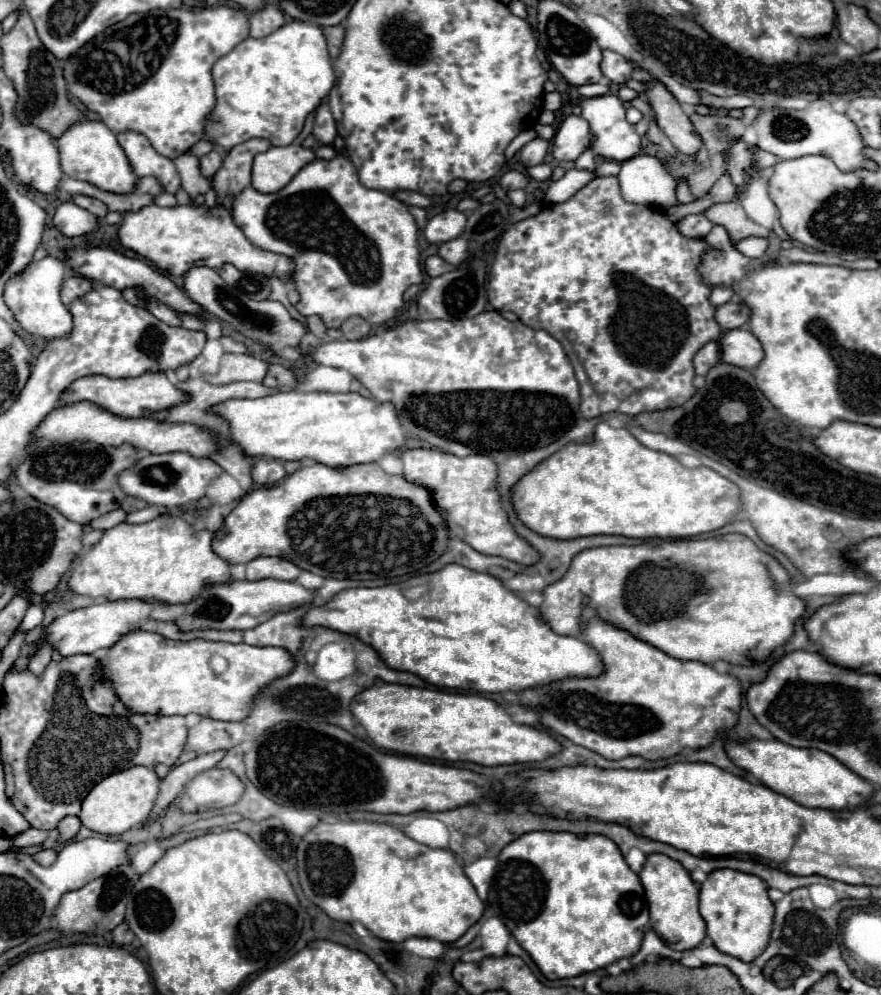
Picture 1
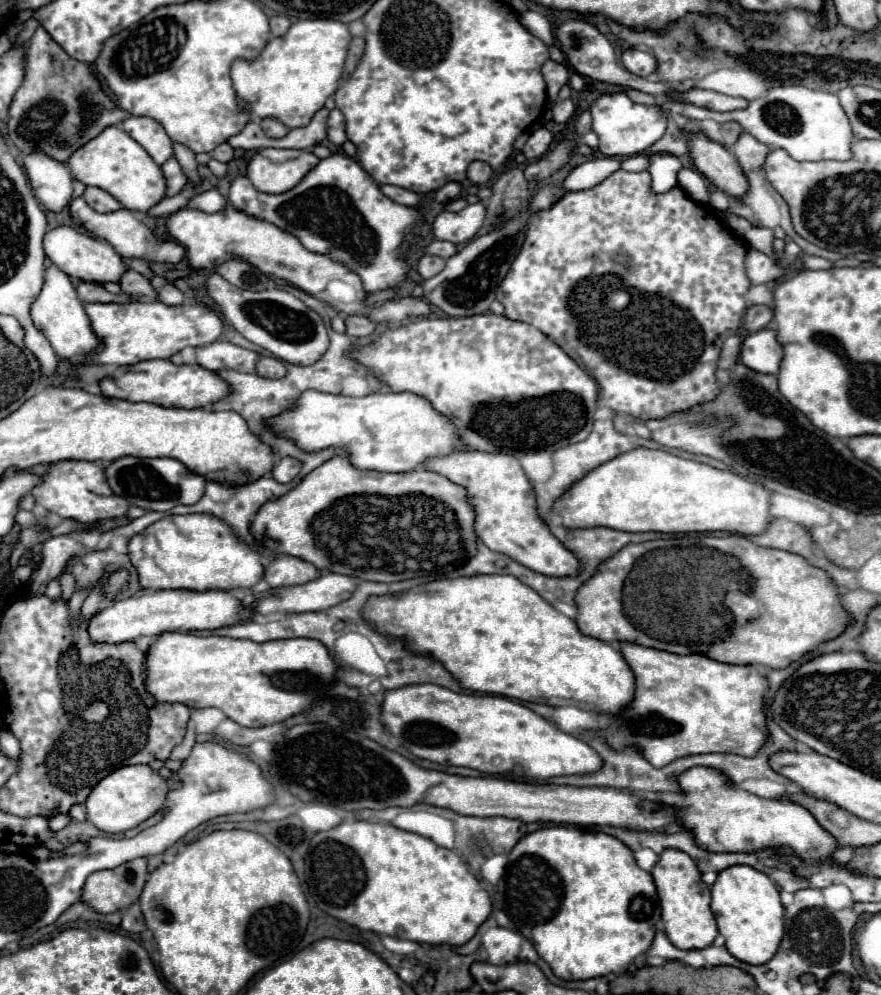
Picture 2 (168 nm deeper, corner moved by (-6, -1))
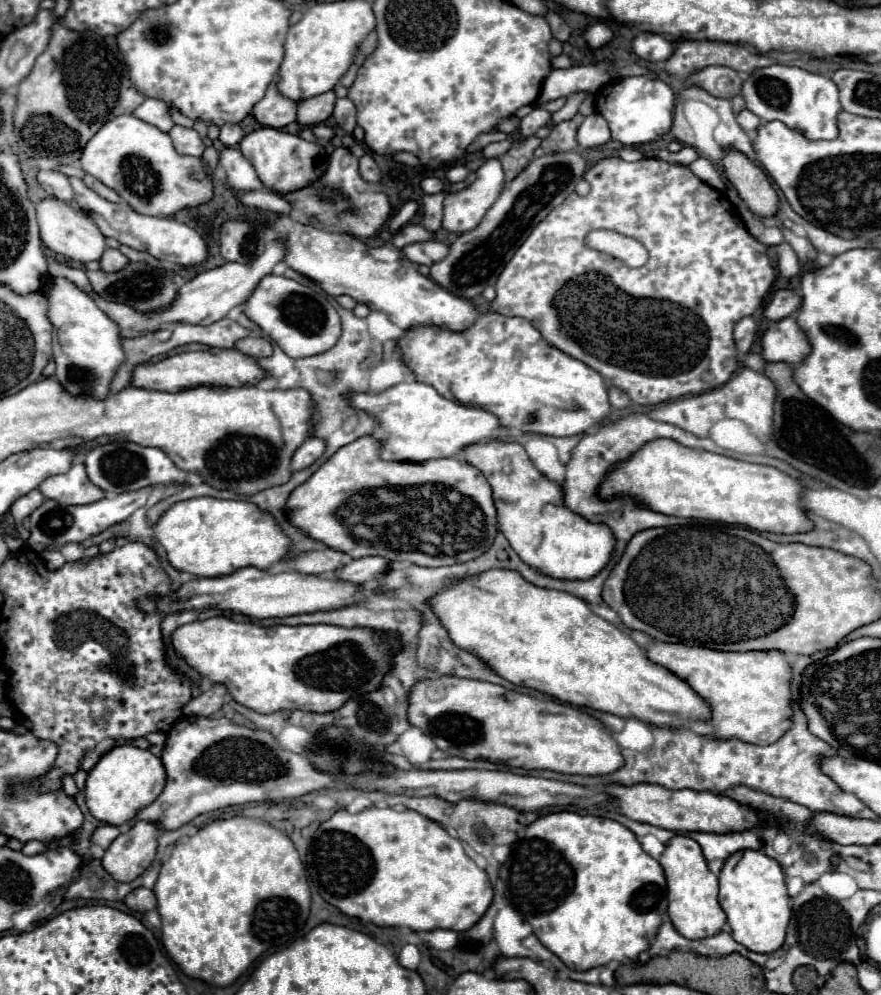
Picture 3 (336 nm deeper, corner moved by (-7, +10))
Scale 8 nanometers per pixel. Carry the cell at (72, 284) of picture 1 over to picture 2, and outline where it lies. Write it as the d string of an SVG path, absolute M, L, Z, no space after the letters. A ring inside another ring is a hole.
M80 282L76 286L78 292L78 300L80 302L130 302L134 298L126 296L126 294L110 294L108 290L104 290L104 286L100 284L92 284L92 282Z

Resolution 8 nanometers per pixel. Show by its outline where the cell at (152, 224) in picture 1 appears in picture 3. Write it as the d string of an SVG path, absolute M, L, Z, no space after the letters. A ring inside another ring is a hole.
M281 215L273 227L277 229L279 237L285 237L287 241L285 263L291 269L307 275L327 295L351 295L355 301L365 303L369 309L385 311L387 317L403 331L413 327L439 327L461 333L469 329L479 317L473 301L449 293L441 285L433 283L433 279L429 285L429 277L421 275L417 269L413 273L413 263L405 259L399 249L371 249L351 235L329 233L315 225L295 223L287 215Z

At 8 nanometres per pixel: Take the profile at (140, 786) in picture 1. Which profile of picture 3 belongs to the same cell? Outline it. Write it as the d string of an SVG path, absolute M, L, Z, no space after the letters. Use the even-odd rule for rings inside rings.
M117 745L105 753L87 775L85 801L89 813L107 825L125 825L143 807L151 805L165 787L165 767L147 749L135 745Z

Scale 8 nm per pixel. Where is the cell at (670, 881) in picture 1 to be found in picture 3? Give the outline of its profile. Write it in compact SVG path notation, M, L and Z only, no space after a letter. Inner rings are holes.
M675 835L659 859L667 877L667 899L669 899L669 917L675 929L687 939L705 939L721 931L725 925L725 911L719 905L719 881L709 871L707 861L701 853L697 841L687 835Z

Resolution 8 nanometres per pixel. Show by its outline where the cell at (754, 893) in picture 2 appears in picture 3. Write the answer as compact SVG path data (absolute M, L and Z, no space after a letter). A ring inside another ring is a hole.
M737 851L725 861L719 875L719 887L719 903L727 913L733 939L755 953L777 951L785 941L791 919L791 897L787 895L785 873L781 865L761 851Z

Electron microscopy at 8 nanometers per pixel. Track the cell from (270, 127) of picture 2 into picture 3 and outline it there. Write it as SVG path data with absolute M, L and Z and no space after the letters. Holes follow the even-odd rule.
M273 81L265 97L253 107L253 117L267 127L281 129L297 119L297 101L283 97L277 91L277 81Z

